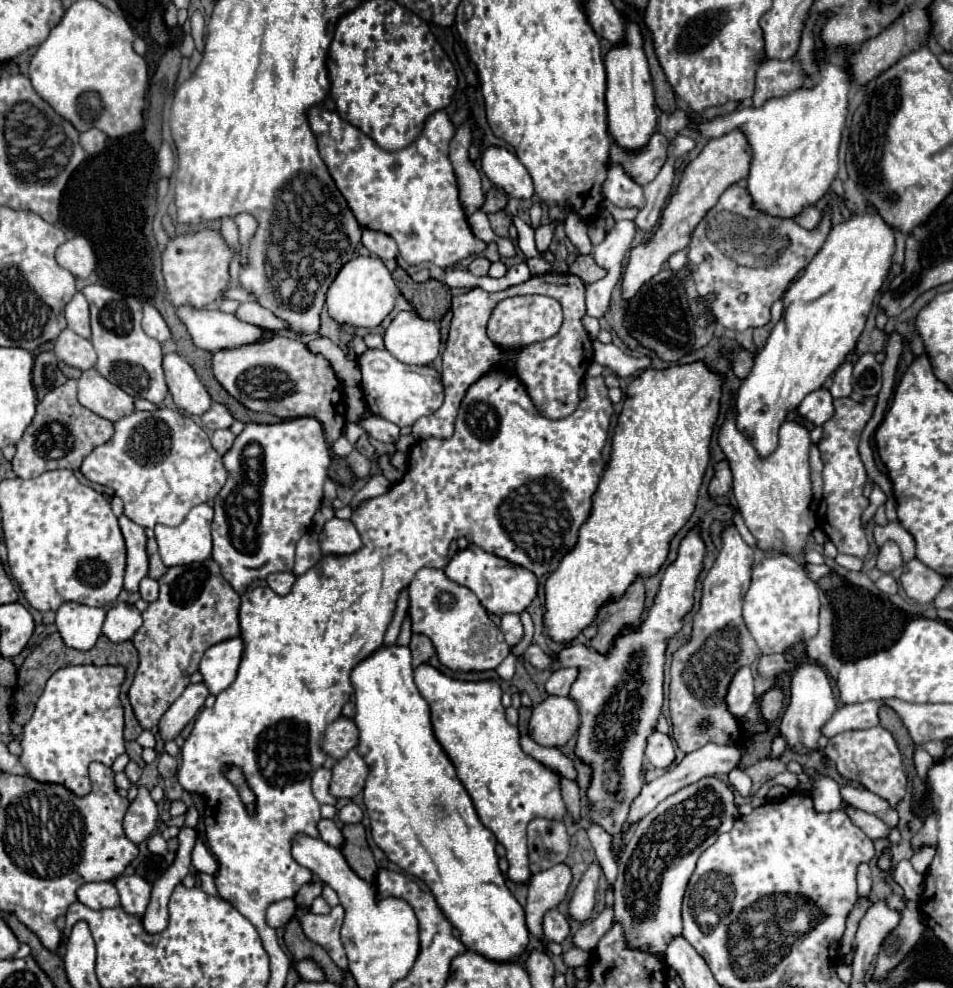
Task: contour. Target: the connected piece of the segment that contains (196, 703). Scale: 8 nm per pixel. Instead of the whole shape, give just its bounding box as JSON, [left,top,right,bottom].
[159,683,209,741]

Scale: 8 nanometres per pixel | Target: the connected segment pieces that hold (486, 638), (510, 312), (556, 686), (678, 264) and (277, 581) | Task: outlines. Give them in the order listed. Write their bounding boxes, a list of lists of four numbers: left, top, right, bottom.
[[409,569,509,671],[487,295,563,353],[545,669,577,695],[667,249,689,275],[267,571,295,595]]

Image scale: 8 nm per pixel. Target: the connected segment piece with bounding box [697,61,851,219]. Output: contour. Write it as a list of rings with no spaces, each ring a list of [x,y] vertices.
[[[827,61],[827,63],[823,63],[823,65],[821,65],[821,71],[819,71],[819,83],[817,83],[813,89],[797,89],[797,91],[793,91],[793,93],[789,93],[789,95],[785,95],[785,97],[769,99],[761,109],[745,107],[745,109],[741,109],[741,111],[733,111],[731,115],[717,117],[717,119],[713,119],[713,121],[701,119],[701,117],[697,115],[697,119],[699,119],[699,131],[701,131],[701,135],[703,135],[703,137],[713,139],[713,137],[719,137],[719,135],[729,133],[731,129],[741,129],[741,131],[747,135],[749,145],[751,145],[751,149],[753,149],[751,171],[749,171],[749,177],[747,177],[747,191],[749,191],[749,193],[751,193],[751,197],[753,197],[753,205],[755,205],[759,211],[763,211],[763,213],[767,213],[767,215],[771,215],[771,217],[779,217],[779,219],[797,219],[797,215],[801,215],[801,211],[803,211],[803,209],[807,209],[807,207],[815,205],[815,203],[817,203],[817,201],[819,201],[819,199],[829,191],[829,187],[831,187],[831,183],[833,183],[833,179],[835,179],[835,175],[837,175],[837,151],[839,151],[841,131],[843,131],[843,127],[845,127],[845,115],[847,115],[847,93],[849,93],[849,87],[851,87],[851,81],[849,81],[847,65],[845,65],[845,63],[837,63],[837,61],[833,61],[833,63],[831,63],[831,61]]]

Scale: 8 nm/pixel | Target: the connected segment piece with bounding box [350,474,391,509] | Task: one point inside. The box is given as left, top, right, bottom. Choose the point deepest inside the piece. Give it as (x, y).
(377, 485)

